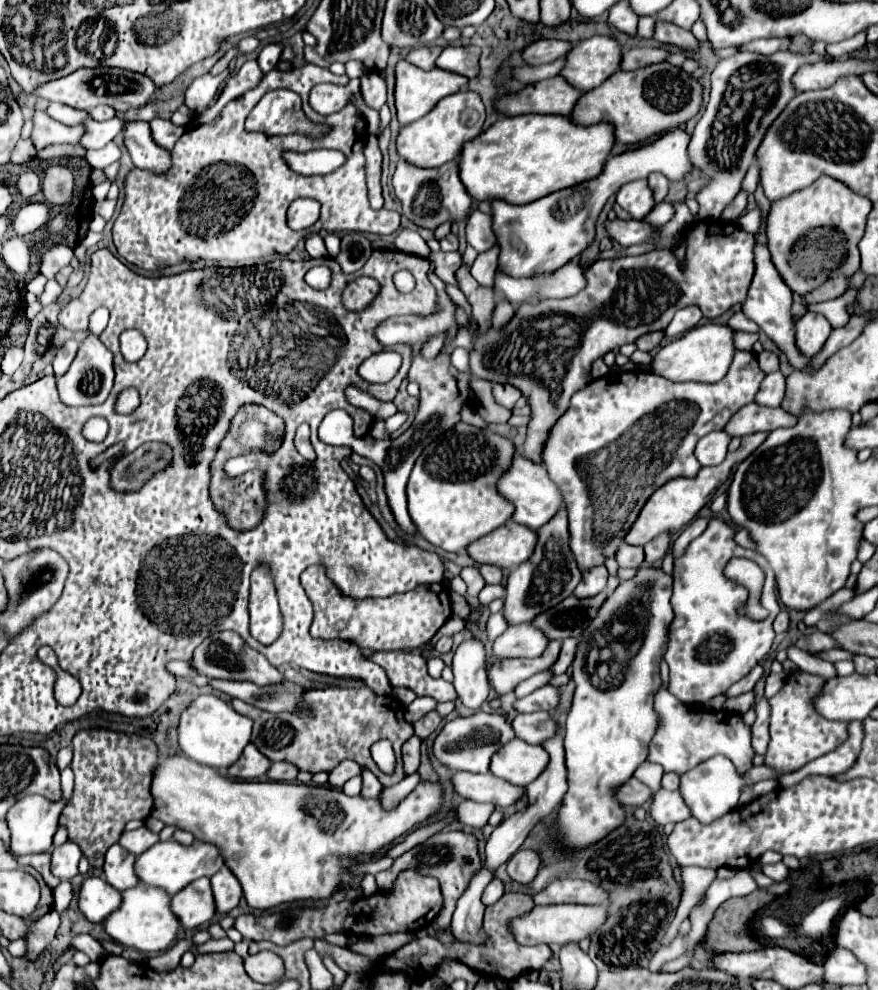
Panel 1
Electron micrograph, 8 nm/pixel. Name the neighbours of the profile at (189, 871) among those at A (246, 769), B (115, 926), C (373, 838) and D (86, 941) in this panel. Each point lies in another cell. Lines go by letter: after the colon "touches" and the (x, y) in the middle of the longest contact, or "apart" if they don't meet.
A: apart
B: touches (156, 888)
C: touches (215, 847)
D: apart

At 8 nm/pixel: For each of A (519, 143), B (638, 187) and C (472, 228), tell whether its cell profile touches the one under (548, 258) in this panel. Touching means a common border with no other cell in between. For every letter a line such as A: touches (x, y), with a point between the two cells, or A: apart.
A: touches (554, 191)
B: touches (629, 181)
C: touches (493, 228)

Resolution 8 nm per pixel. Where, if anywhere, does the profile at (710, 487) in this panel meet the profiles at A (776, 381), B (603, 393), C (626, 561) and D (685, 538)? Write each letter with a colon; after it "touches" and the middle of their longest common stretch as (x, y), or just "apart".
A: apart
B: touches (654, 492)
C: touches (633, 545)
D: touches (689, 522)

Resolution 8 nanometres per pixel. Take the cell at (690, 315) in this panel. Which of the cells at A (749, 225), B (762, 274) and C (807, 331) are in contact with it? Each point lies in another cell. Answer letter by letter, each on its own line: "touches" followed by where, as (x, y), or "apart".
A: apart
B: apart
C: apart

